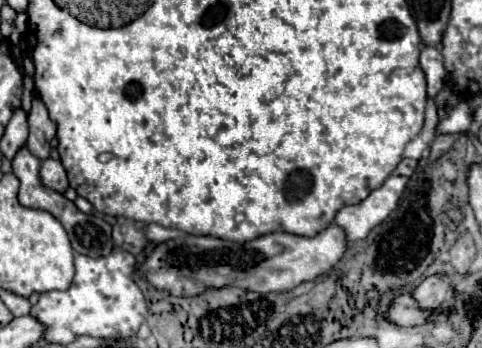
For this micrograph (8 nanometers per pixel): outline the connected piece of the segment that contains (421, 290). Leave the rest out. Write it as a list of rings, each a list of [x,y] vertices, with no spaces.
[[[436,276],[422,280],[422,284],[418,284],[412,292],[412,298],[418,302],[422,310],[438,310],[444,296],[446,296],[446,282],[438,280]]]

